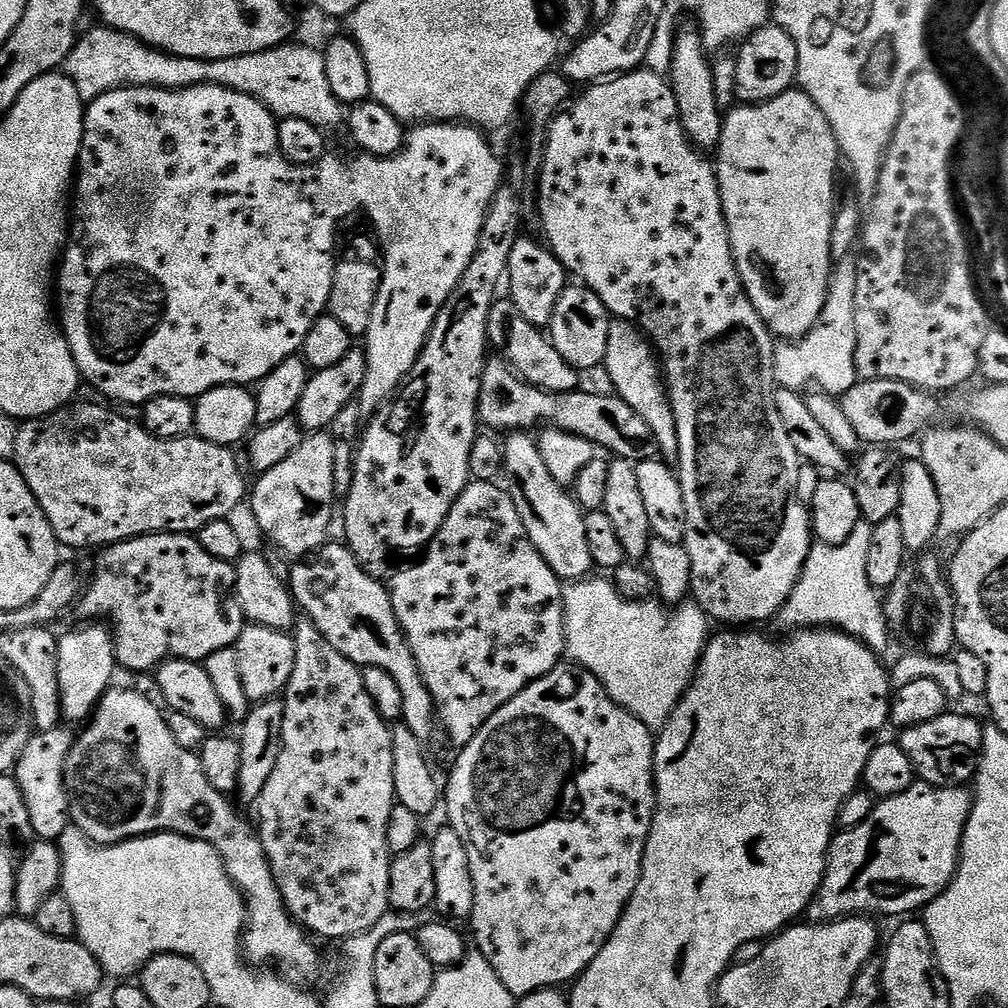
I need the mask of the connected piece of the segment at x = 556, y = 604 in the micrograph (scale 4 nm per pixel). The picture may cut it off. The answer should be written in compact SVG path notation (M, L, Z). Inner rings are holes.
M472 480L458 494L458 502L450 506L450 514L446 514L446 522L442 522L442 530L428 544L423 553L424 561L421 564L412 564L404 568L400 573L397 571L390 580L390 591L392 593L392 605L394 614L400 623L400 629L408 640L410 650L418 662L418 670L424 679L424 685L430 690L432 701L436 707L436 718L442 732L445 732L456 746L468 744L482 730L485 722L496 713L506 702L510 702L523 688L541 680L550 670L554 670L562 663L566 656L566 641L564 639L564 588L562 581L556 577L554 570L546 566L542 554L530 542L526 534L526 526L522 526L522 514L518 514L518 506L514 506L511 491L500 489L499 483L491 480Z

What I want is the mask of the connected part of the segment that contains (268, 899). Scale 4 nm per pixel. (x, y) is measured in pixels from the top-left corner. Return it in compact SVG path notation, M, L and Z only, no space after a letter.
M113 686L109 688L106 695L101 698L99 704L96 706L95 712L92 713L90 719L83 725L83 728L84 733L82 733L81 736L79 733L72 741L72 749L66 758L66 766L64 767L64 788L68 791L68 814L71 823L78 830L82 830L82 834L86 834L86 838L90 838L95 844L101 846L105 844L120 844L123 840L134 840L137 836L150 836L158 832L166 831L175 832L177 836L188 836L192 840L206 842L220 855L220 859L224 861L226 874L232 879L233 884L239 888L240 894L244 898L246 905L246 923L242 937L244 959L253 966L275 966L283 975L289 978L295 978L300 982L318 979L320 976L320 952L311 944L313 941L310 939L309 933L301 928L286 910L286 906L282 902L282 894L274 882L274 874L270 870L266 854L262 850L262 842L260 841L257 829L253 827L249 821L248 825L247 822L232 809L232 804L228 801L231 799L229 799L225 793L214 790L214 786L210 786L210 782L206 782L206 774L202 770L202 762L200 761L199 755L197 755L196 752L191 752L182 746L178 746L178 742L174 742L174 734L170 734L170 726L168 725L165 713L159 708L150 706L150 702L146 702L146 698L142 698L142 694L133 692L131 687L124 686L124 688L119 688L119 686Z

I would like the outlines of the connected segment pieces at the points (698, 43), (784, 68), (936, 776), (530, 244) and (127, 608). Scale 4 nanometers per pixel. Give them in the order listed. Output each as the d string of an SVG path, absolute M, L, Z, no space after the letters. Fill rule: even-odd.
M689 22L681 32L675 33L672 41L672 71L670 83L678 102L678 114L689 140L701 150L714 150L720 145L725 113L714 98L713 61L709 49L704 46L704 37L695 23Z
M769 22L739 45L736 58L736 99L740 104L764 104L796 84L798 46L779 24Z
M945 714L934 718L934 722L922 722L922 726L905 728L898 737L900 748L906 750L917 777L936 788L967 785L975 777L984 745L984 724L981 721L976 721L972 716L952 715Z
M528 234L521 235L510 250L510 262L506 273L506 292L514 302L518 314L526 318L534 327L544 330L554 318L555 307L564 289L570 284L570 276L562 261L539 239L531 240Z
M155 532L153 536L137 536L135 540L124 540L120 544L107 545L99 553L96 565L92 568L92 581L87 581L86 587L80 593L80 599L74 605L75 615L80 615L84 622L107 622L112 633L112 646L116 651L116 663L121 669L124 668L131 674L152 672L160 667L165 660L194 660L203 662L206 674L210 674L210 682L214 682L214 690L218 690L218 698L222 698L222 706L229 721L242 722L248 717L250 701L246 698L246 690L242 690L242 674L238 674L238 654L236 653L236 639L246 627L244 611L238 602L236 593L236 570L229 561L222 558L214 558L206 550L202 550L199 539L195 535L182 532Z

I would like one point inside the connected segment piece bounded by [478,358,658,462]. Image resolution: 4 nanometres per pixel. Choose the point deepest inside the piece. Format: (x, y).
(506, 402)

